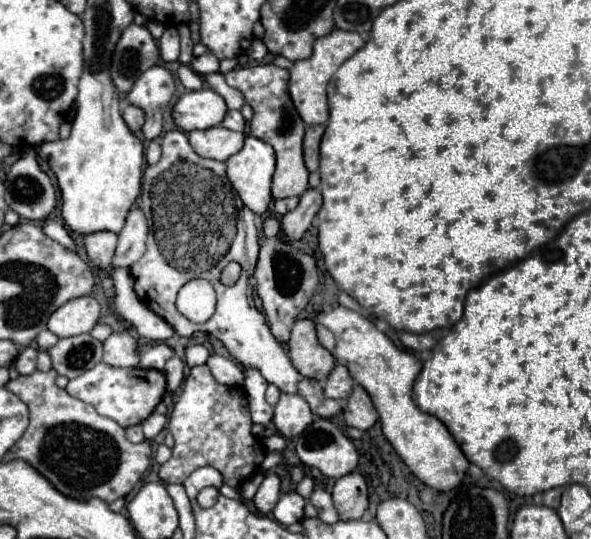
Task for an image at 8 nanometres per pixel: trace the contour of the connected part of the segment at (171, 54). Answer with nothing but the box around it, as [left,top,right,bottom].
[160,26,180,62]

